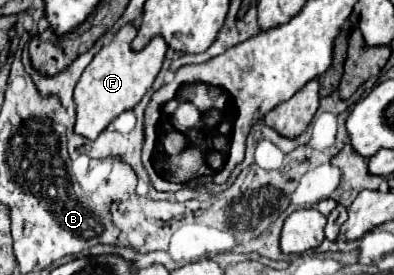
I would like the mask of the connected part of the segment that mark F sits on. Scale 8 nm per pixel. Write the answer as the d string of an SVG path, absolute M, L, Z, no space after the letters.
M125 24L109 44L105 44L91 60L91 64L83 70L83 76L79 78L75 86L75 104L77 104L77 124L75 132L95 140L115 116L121 112L133 108L153 86L161 64L165 60L167 42L163 36L153 38L143 50L135 52L131 50L131 40L135 38L137 28L133 24Z

